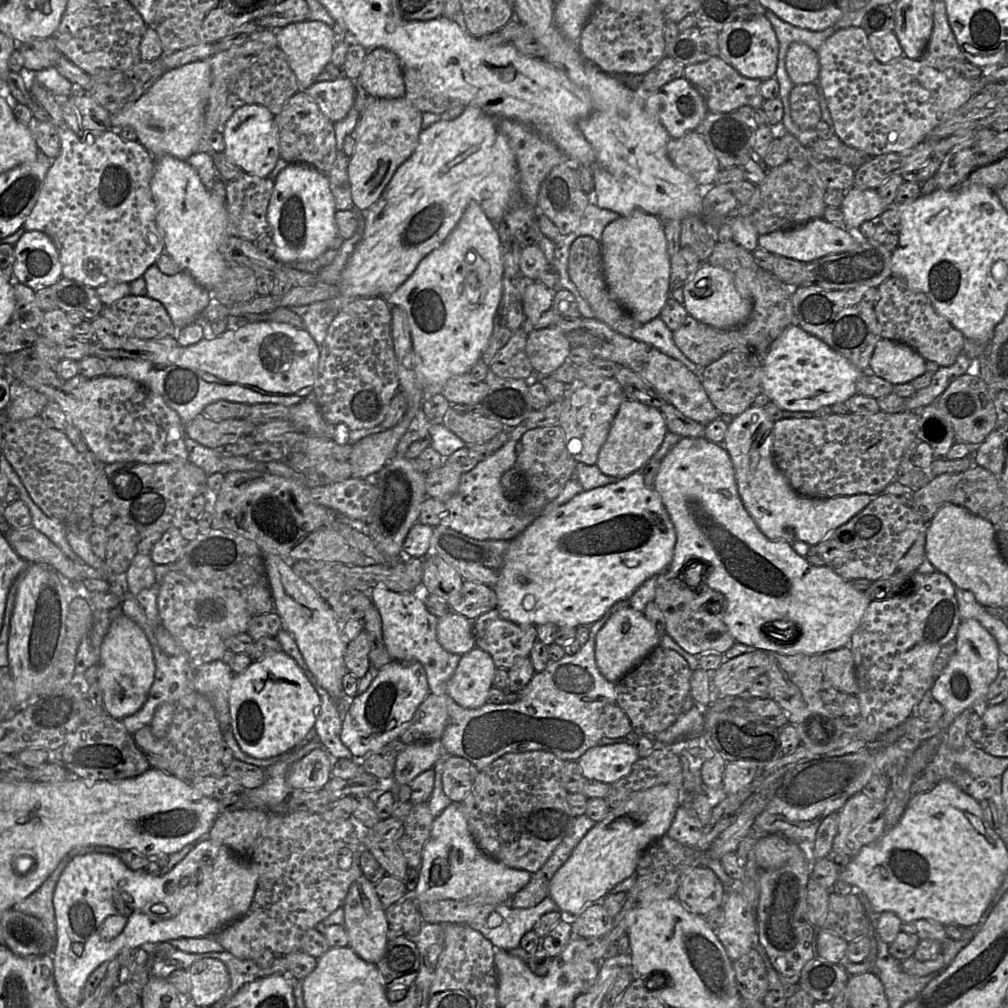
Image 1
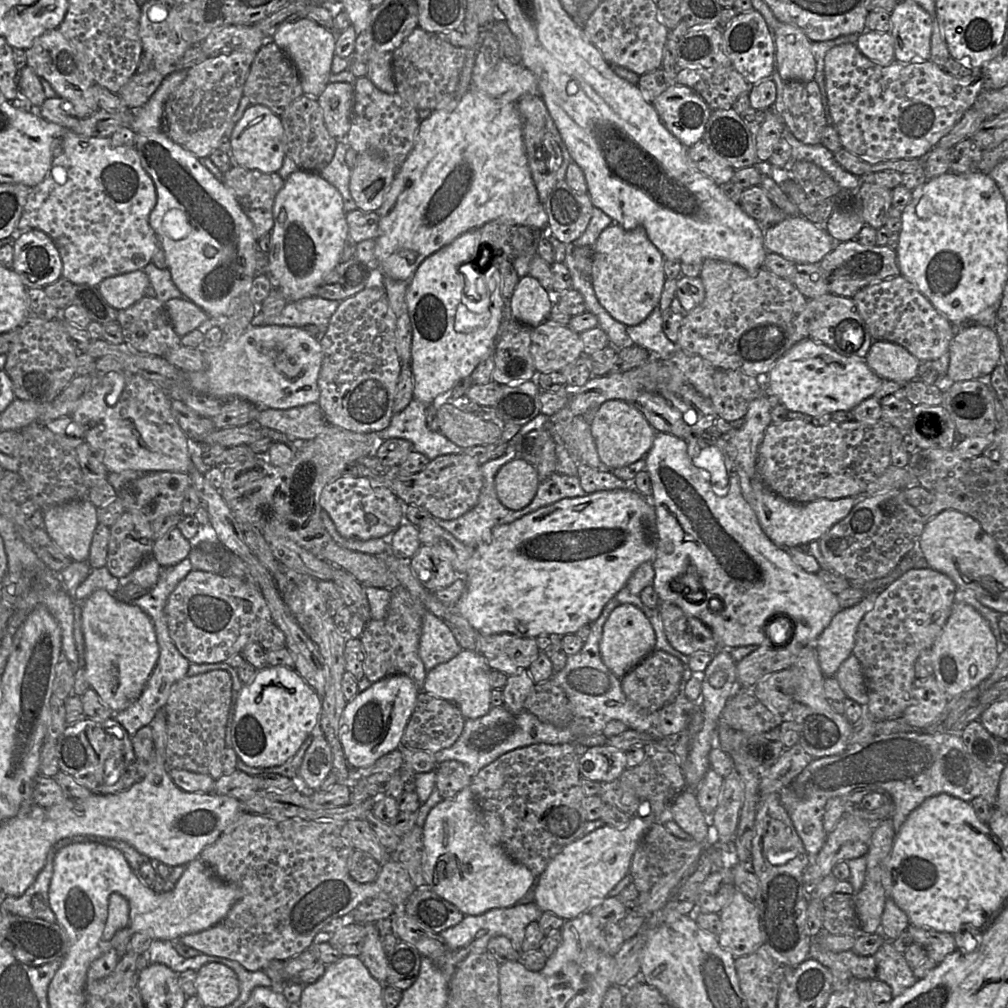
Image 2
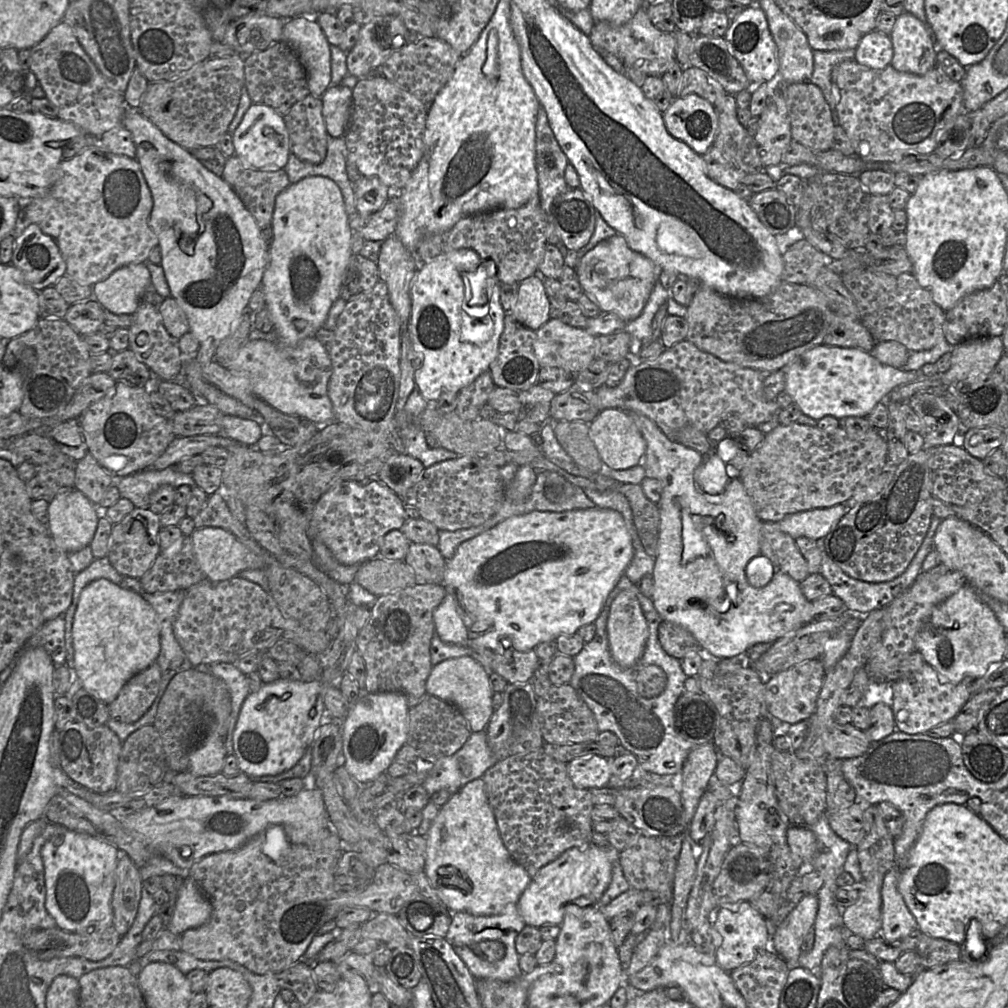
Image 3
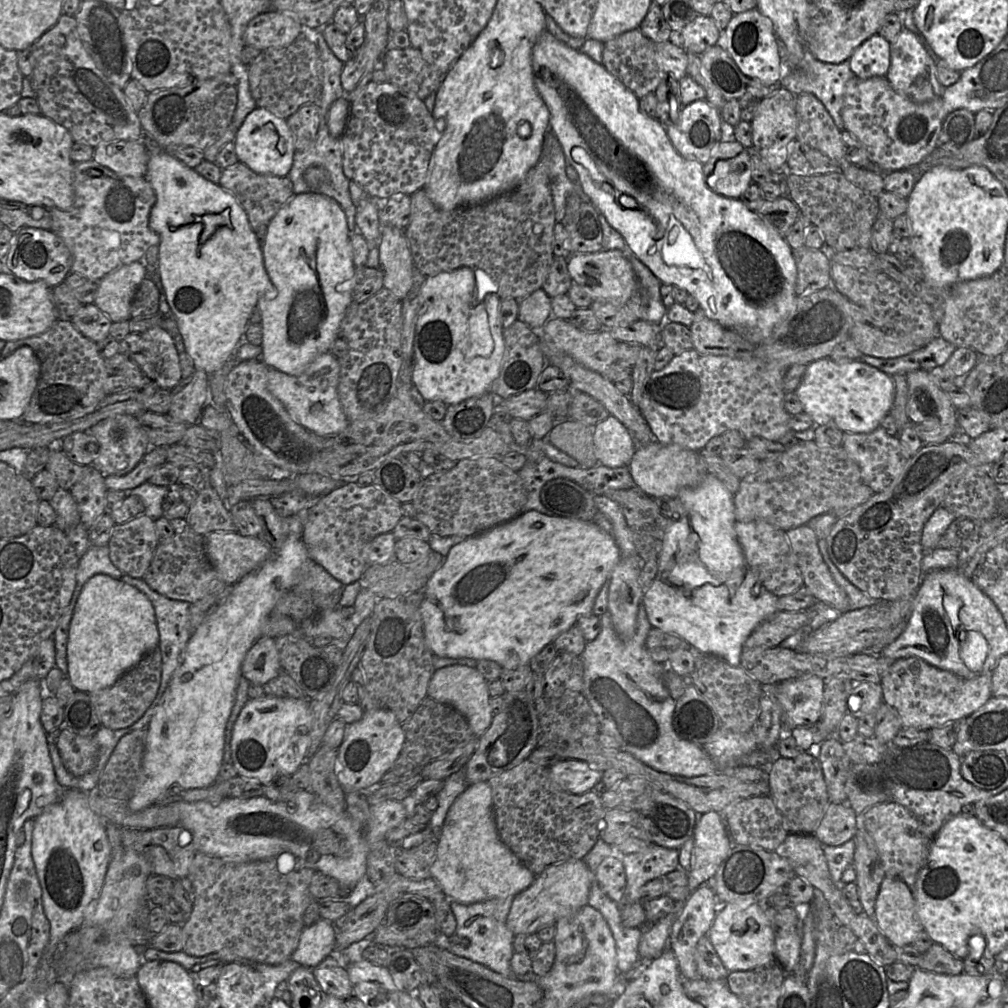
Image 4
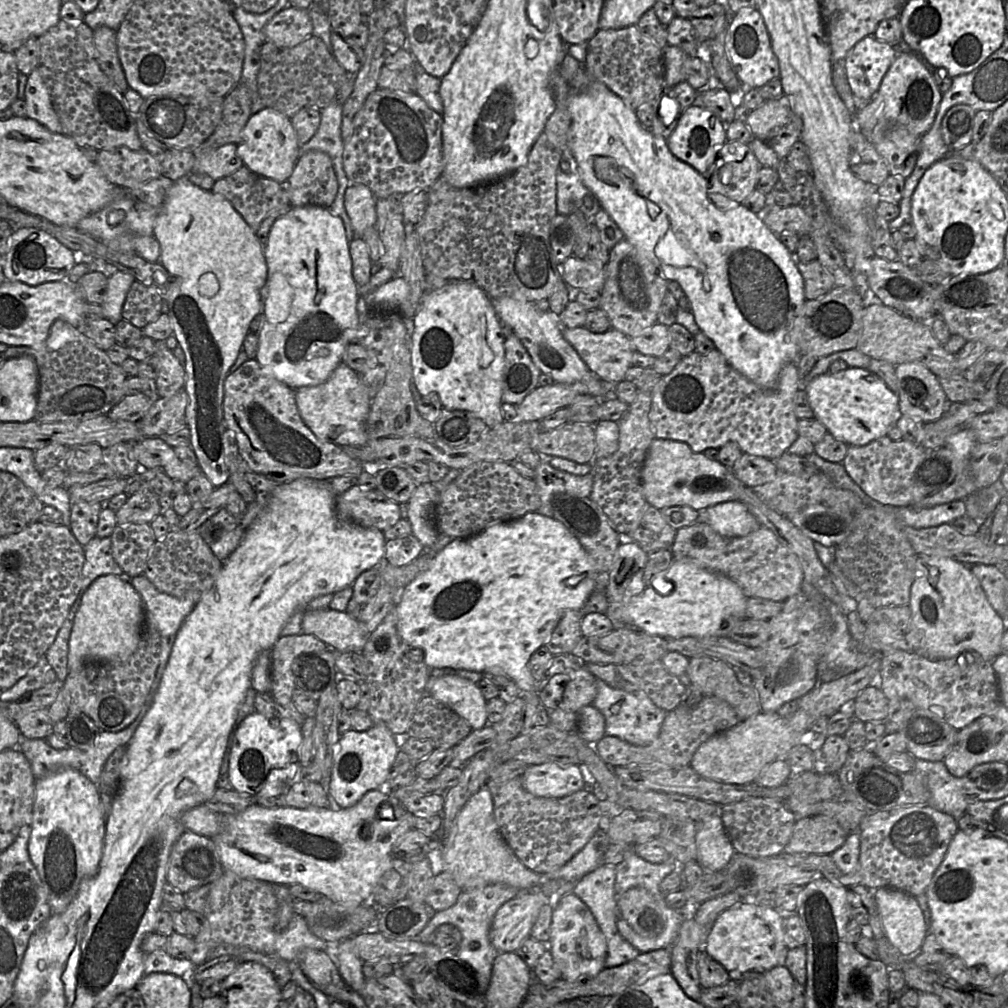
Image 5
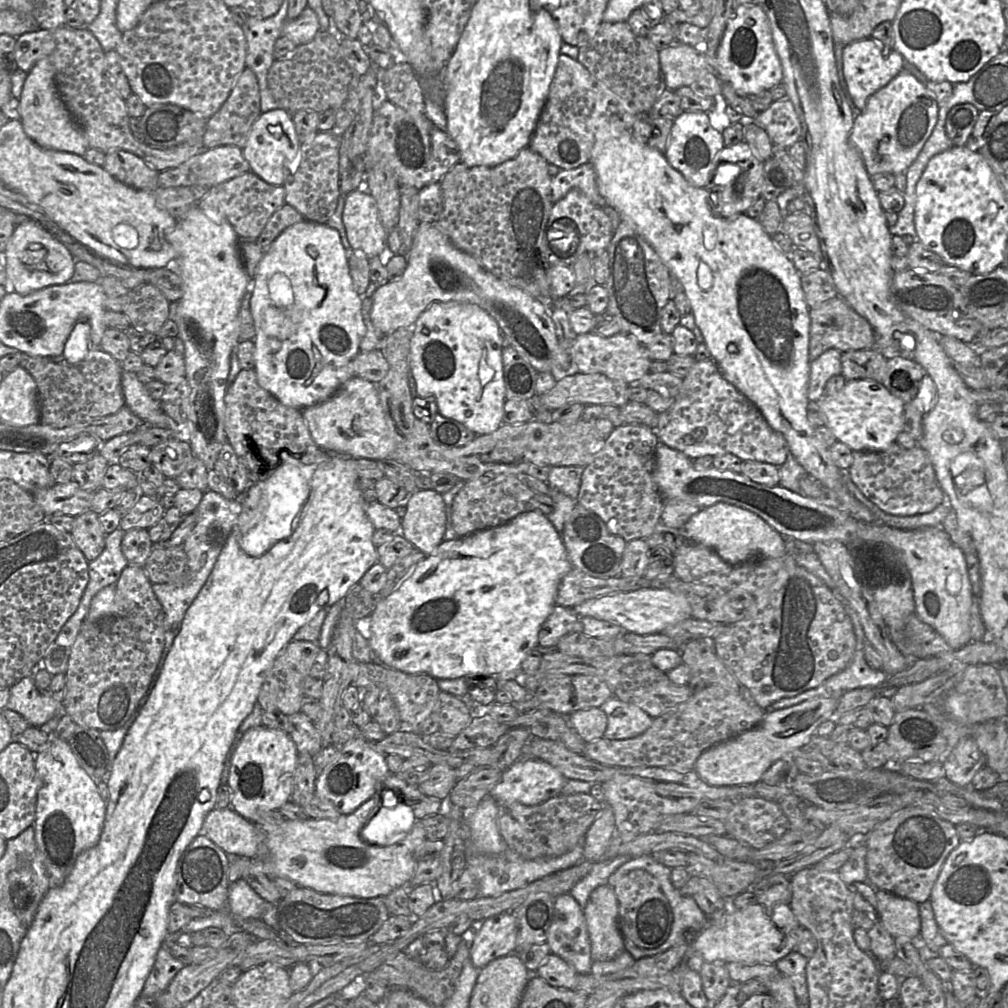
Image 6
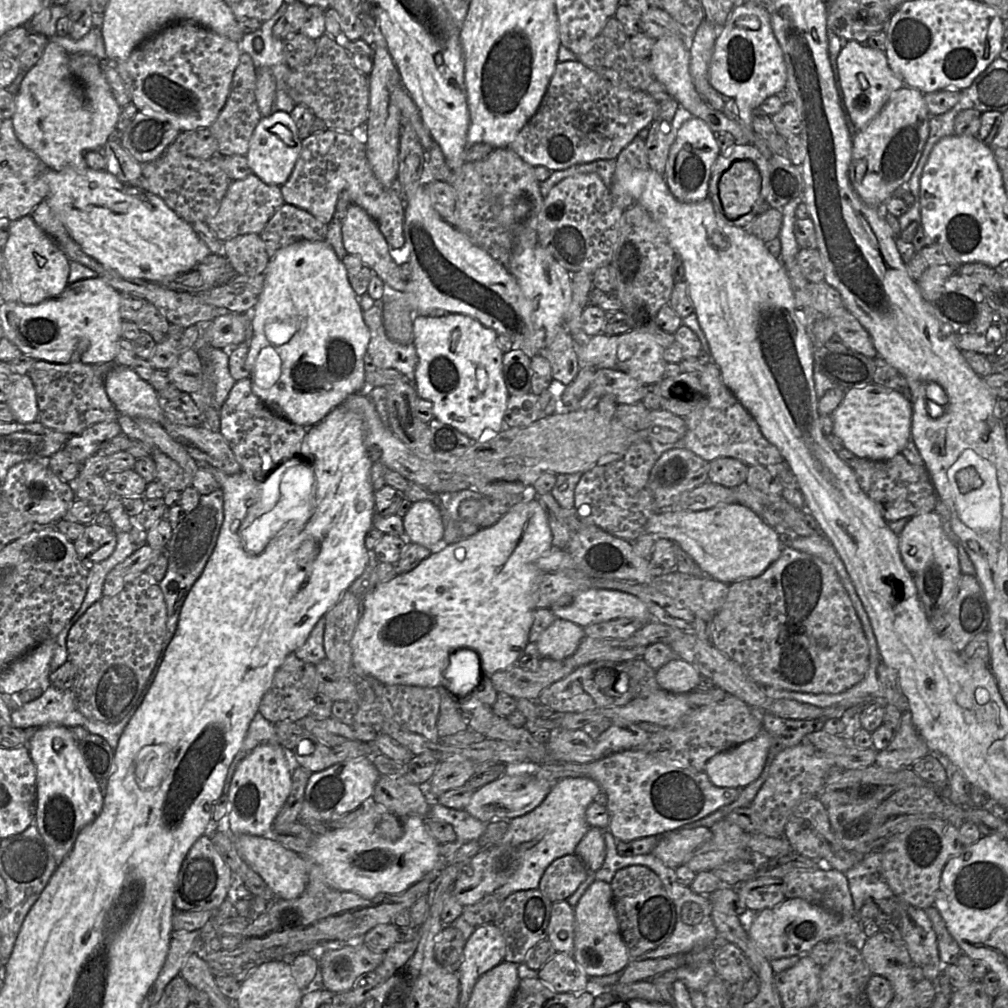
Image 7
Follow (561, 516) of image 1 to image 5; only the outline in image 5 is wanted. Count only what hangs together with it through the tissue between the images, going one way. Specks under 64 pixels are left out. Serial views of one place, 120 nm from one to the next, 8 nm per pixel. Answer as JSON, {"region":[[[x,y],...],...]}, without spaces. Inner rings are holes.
{"region":[[[530,512],[513,521],[490,525],[481,532],[467,538],[453,539],[445,548],[435,553],[429,569],[417,576],[398,594],[396,604],[397,630],[405,643],[422,650],[424,662],[430,669],[453,668],[506,674],[517,684],[521,692],[537,691],[537,682],[529,669],[531,655],[539,647],[545,645],[566,610],[583,608],[589,595],[599,587],[599,580],[603,580],[604,577],[607,577],[607,574],[595,573],[594,560],[588,556],[577,538],[563,523],[553,517],[550,518],[538,512]]]}

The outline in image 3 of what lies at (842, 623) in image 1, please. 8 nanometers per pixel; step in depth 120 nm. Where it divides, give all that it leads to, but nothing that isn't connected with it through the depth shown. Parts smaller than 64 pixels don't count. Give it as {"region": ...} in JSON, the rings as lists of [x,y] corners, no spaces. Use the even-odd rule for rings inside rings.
{"region":[[[636,412],[628,413],[633,418],[636,426],[646,441],[646,453],[640,465],[643,465],[645,468],[646,475],[658,480],[663,488],[661,499],[657,504],[660,512],[660,531],[658,540],[658,556],[656,558],[653,570],[653,594],[651,597],[654,607],[661,616],[662,620],[675,623],[689,630],[699,642],[703,654],[715,659],[743,657],[744,654],[746,654],[748,650],[756,644],[770,644],[770,636],[775,636],[776,639],[779,640],[807,624],[809,621],[809,606],[812,602],[808,601],[803,595],[799,582],[795,581],[788,574],[784,573],[778,568],[773,570],[772,578],[764,586],[755,587],[749,581],[747,568],[751,561],[754,561],[754,564],[756,564],[758,561],[766,563],[771,561],[761,555],[761,527],[763,521],[758,518],[752,500],[747,494],[740,477],[727,477],[727,481],[725,482],[726,477],[712,473],[708,470],[708,468],[707,471],[704,472],[703,461],[705,457],[703,455],[682,445],[674,439],[667,437],[656,425],[656,423],[647,416]],[[701,482],[711,482],[715,485],[721,486],[721,492],[717,494],[709,494],[701,489]]]}

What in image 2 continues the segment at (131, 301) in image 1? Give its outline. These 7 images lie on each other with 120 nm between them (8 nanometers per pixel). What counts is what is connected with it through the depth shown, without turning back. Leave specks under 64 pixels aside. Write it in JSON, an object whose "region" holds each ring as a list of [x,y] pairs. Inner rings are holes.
{"region":[[[144,296],[130,307],[119,310],[116,322],[122,328],[124,342],[140,352],[165,357],[181,345],[181,336],[175,332],[164,304],[156,297]]]}

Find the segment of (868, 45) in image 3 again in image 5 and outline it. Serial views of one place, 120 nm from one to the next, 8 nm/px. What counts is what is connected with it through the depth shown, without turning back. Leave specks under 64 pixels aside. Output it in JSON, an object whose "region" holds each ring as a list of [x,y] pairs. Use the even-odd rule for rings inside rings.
{"region":[[[866,36],[844,58],[843,66],[850,89],[859,103],[869,102],[897,56],[897,48]]]}

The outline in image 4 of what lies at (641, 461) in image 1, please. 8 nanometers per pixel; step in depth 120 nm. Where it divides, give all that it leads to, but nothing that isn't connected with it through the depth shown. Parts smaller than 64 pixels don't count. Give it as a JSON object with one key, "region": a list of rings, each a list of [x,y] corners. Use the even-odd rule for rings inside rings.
{"region":[[[613,415],[593,427],[593,437],[599,464],[609,468],[628,466],[638,448],[630,431]]]}

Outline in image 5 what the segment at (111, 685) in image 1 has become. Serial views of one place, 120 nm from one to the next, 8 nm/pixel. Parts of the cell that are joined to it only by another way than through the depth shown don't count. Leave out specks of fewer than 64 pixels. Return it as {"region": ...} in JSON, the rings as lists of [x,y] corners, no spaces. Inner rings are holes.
{"region":[[[108,574],[87,589],[74,618],[69,640],[68,673],[87,663],[122,662],[138,648],[146,621],[141,595],[130,580]]]}

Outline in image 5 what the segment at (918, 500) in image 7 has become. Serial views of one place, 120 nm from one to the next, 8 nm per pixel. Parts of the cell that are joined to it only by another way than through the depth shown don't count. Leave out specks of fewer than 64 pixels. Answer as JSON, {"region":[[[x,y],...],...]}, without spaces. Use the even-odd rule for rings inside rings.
{"region":[[[885,435],[863,446],[849,446],[842,464],[852,480],[875,501],[908,507],[914,503],[915,473],[925,450],[922,444],[905,439],[892,440]]]}

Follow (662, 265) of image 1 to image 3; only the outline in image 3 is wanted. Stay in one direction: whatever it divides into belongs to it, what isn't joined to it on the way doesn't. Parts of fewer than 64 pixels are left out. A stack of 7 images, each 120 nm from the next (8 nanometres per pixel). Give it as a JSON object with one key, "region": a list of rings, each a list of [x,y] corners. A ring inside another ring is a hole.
{"region":[[[619,233],[588,251],[574,269],[583,292],[601,311],[615,314],[626,322],[636,319],[642,313],[661,271],[652,260],[633,251]]]}

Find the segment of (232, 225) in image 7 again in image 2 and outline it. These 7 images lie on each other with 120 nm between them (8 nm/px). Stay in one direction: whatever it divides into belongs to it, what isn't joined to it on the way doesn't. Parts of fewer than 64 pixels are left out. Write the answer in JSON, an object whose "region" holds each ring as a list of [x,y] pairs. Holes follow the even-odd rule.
{"region":[[[235,164],[224,174],[224,180],[225,185],[233,192],[242,210],[253,223],[257,242],[265,234],[272,233],[275,197],[285,182],[279,172],[263,173],[259,170],[246,169]]]}

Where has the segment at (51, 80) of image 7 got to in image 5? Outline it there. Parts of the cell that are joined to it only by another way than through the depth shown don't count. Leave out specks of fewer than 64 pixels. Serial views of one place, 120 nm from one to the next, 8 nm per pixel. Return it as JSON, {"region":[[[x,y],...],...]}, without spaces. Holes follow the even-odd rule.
{"region":[[[38,67],[28,75],[24,100],[28,118],[36,120],[53,133],[63,134],[63,127]]]}

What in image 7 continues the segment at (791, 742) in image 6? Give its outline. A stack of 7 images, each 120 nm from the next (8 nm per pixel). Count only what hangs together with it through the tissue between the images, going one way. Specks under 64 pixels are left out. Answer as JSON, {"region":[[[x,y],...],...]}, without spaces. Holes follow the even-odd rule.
{"region":[[[762,728],[753,739],[713,756],[704,772],[716,786],[744,788],[762,773],[770,746],[771,736]]]}

